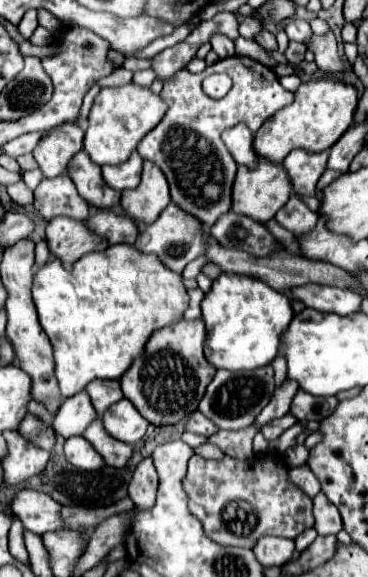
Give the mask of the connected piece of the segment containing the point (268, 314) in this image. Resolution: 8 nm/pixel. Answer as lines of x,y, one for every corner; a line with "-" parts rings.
219,274
201,302
207,326
205,358
215,368
255,370
273,362
279,352
281,334
293,320
291,298
273,290
263,280
245,274

